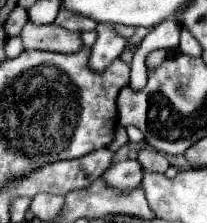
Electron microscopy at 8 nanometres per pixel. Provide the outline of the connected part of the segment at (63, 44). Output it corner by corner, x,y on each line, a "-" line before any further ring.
32,22
24,24
24,30
20,32
20,38
24,38
24,48
32,50
48,50
48,52
60,52
60,54
74,54
82,50
80,34
64,30
56,24
38,26

